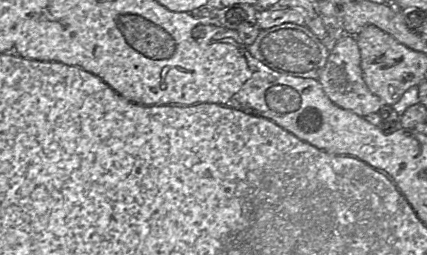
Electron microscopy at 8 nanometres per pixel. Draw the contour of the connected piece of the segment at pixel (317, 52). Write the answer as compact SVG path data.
M283 23L260 30L256 40L247 49L254 58L275 71L316 80L320 77L330 53L307 26L295 23Z

